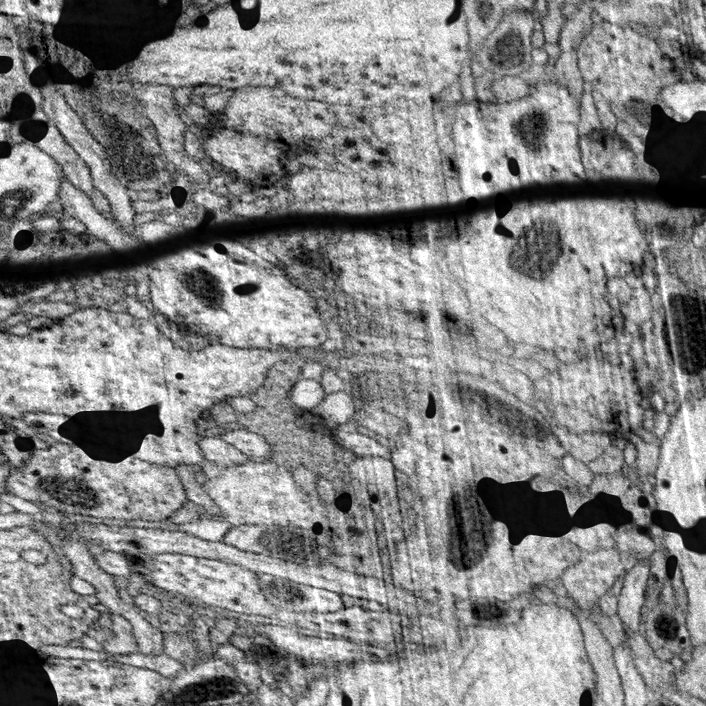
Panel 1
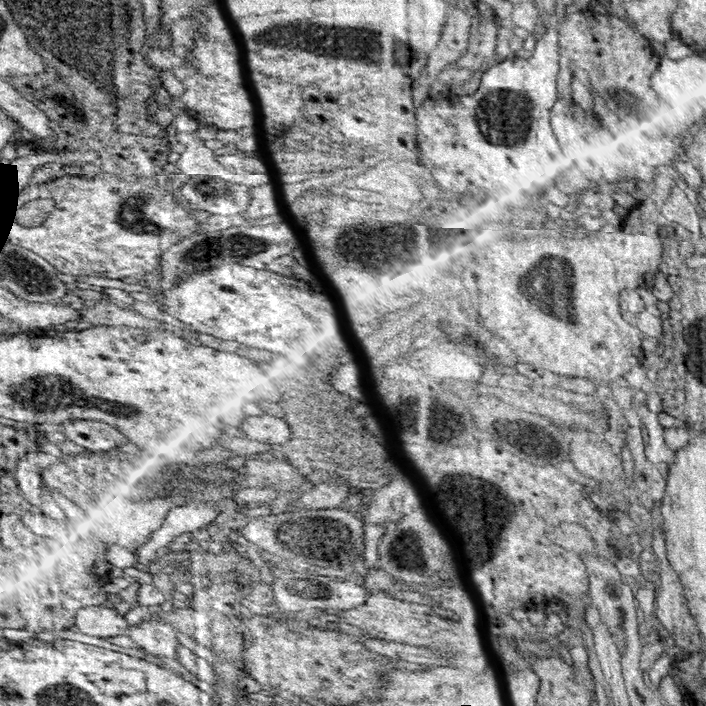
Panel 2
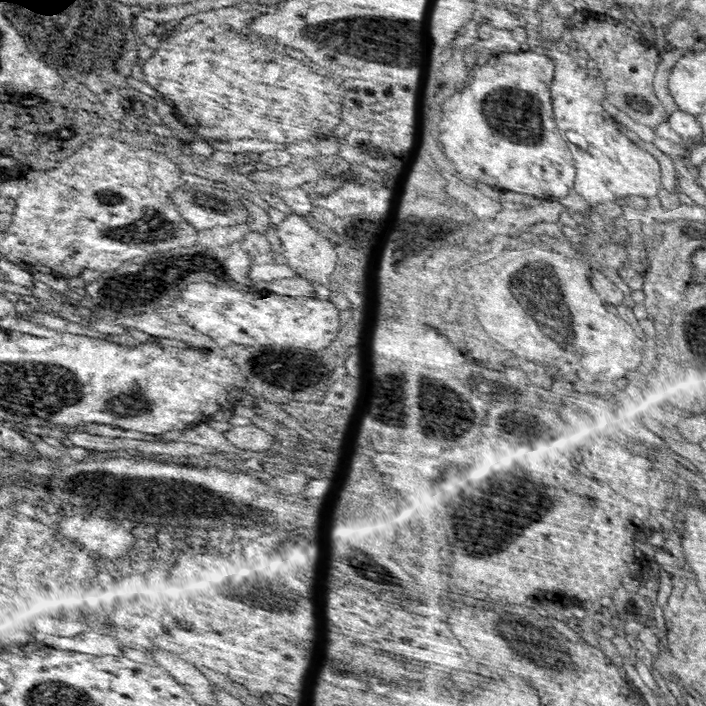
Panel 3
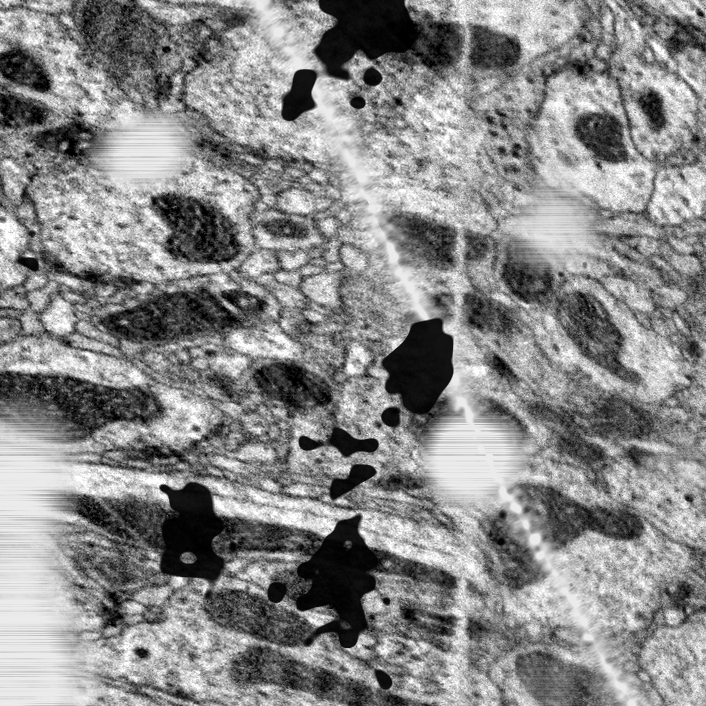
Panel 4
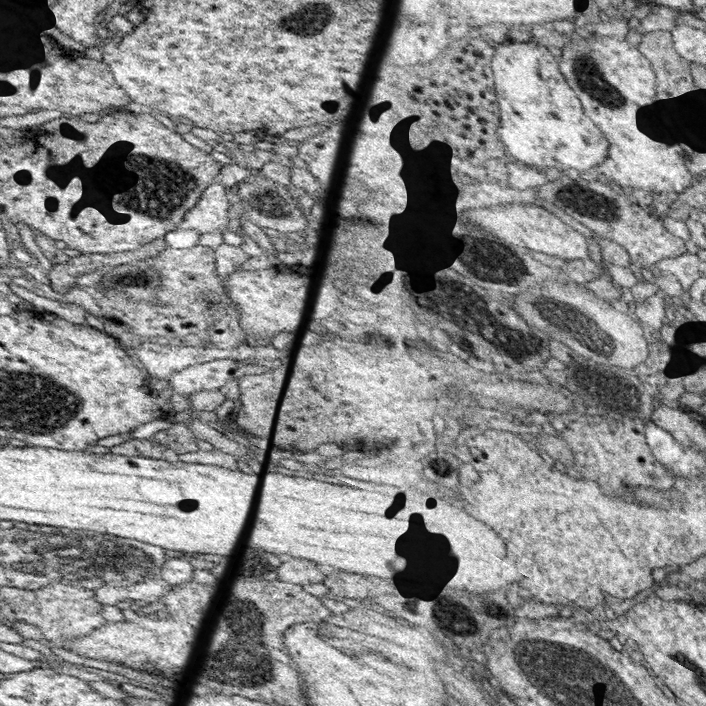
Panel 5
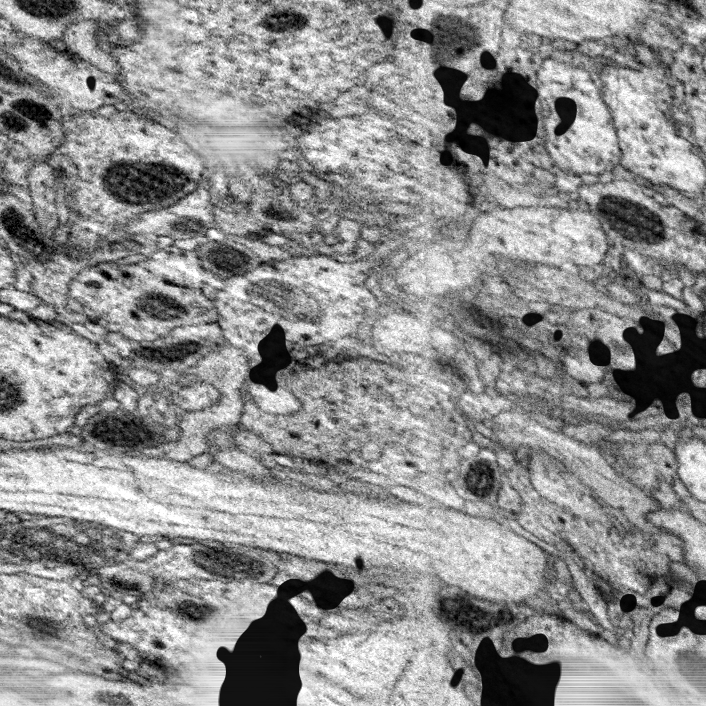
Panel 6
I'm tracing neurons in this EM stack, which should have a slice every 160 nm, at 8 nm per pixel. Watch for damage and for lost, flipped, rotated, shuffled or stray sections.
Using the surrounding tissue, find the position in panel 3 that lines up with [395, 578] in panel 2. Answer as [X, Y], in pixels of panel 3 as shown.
[353, 578]

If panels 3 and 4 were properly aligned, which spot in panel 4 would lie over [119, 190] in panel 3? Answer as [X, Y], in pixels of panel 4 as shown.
[173, 206]

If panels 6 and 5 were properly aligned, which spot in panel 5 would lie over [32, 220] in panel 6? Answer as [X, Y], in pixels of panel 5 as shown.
[28, 216]

